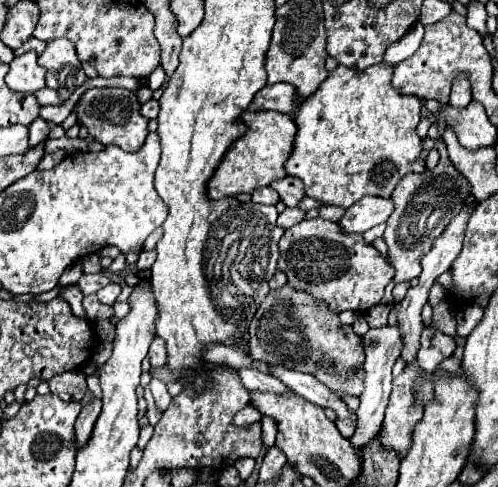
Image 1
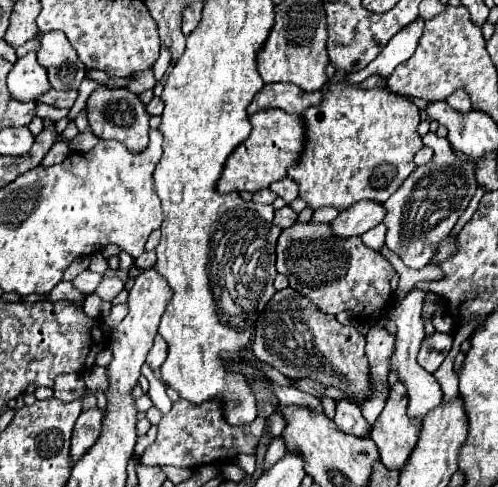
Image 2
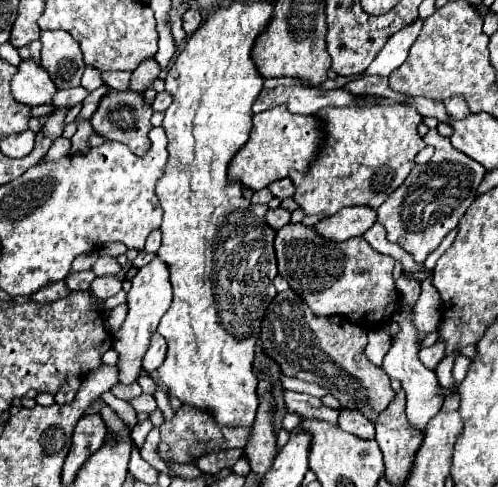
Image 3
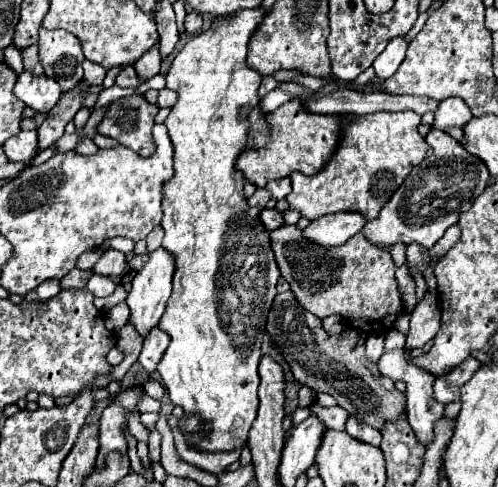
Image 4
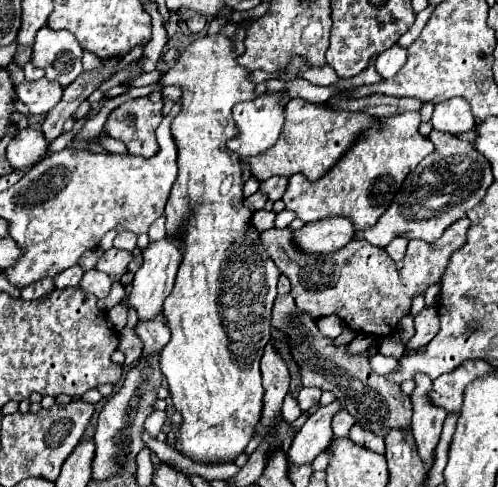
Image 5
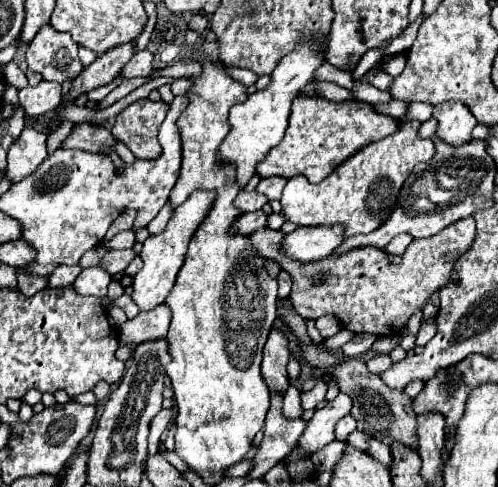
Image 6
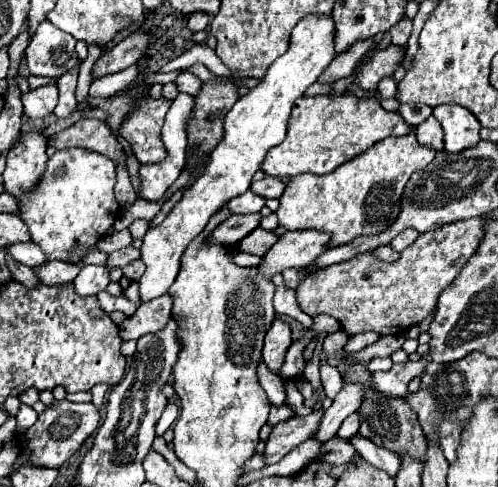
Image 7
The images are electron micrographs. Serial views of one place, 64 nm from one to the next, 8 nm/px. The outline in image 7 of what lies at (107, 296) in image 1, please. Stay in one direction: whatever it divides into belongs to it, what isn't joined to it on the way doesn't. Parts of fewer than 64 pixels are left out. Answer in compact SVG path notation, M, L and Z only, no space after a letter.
M84 264L80 274L74 278L74 290L80 296L94 296L100 290L108 286L108 268L106 266L94 266L94 264Z

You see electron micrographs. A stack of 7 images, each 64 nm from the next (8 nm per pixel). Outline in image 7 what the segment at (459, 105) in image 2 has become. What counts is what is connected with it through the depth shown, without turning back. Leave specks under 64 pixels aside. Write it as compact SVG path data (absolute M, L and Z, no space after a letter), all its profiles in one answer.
M442 104L434 108L434 116L444 130L444 152L462 152L480 142L482 126L466 108L458 104Z

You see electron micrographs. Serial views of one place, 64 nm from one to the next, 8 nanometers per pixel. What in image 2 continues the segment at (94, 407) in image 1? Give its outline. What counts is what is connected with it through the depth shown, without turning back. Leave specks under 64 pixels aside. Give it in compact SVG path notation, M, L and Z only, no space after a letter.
M90 408L80 414L76 420L74 432L72 432L72 446L70 446L70 468L74 468L76 460L92 448L92 444L98 440L102 432L102 412L100 408Z

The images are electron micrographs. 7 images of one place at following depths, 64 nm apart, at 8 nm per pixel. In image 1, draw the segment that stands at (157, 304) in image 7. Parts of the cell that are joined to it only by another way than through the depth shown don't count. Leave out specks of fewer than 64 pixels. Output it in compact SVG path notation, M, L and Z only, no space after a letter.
M160 336L154 338L148 356L150 356L152 368L160 368L160 366L166 364L166 348L164 348L164 340L160 340Z

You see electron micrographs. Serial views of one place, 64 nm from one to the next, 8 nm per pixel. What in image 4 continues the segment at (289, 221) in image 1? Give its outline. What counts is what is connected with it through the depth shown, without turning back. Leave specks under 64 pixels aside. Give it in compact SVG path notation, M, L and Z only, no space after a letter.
M264 208L264 210L260 212L260 220L262 220L264 228L270 228L270 230L276 230L276 228L282 226L282 214L280 214L278 210L268 210L268 208Z

